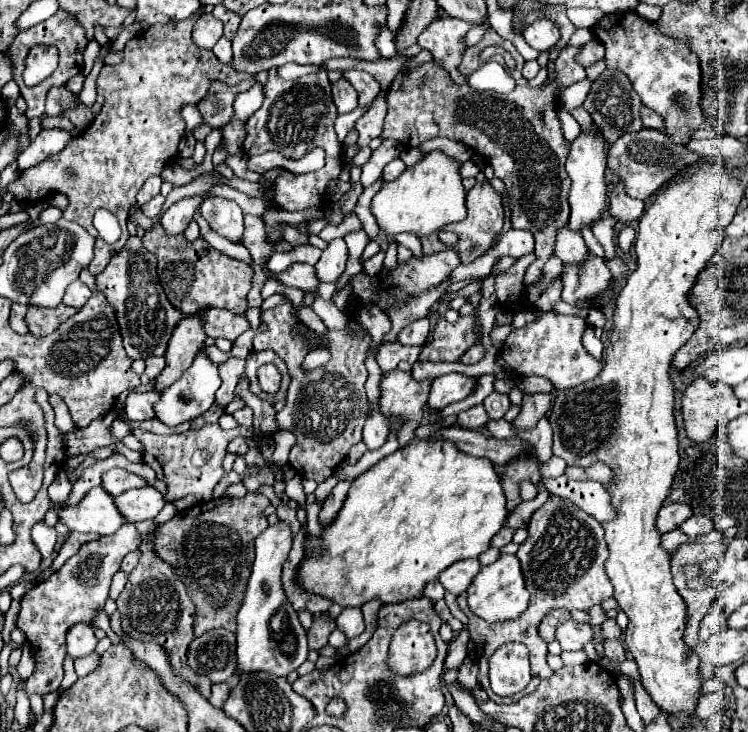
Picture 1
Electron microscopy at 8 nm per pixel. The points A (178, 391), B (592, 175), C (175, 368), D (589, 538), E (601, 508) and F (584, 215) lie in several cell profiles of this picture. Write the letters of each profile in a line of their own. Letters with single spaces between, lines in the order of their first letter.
A
B F
C
D
E

